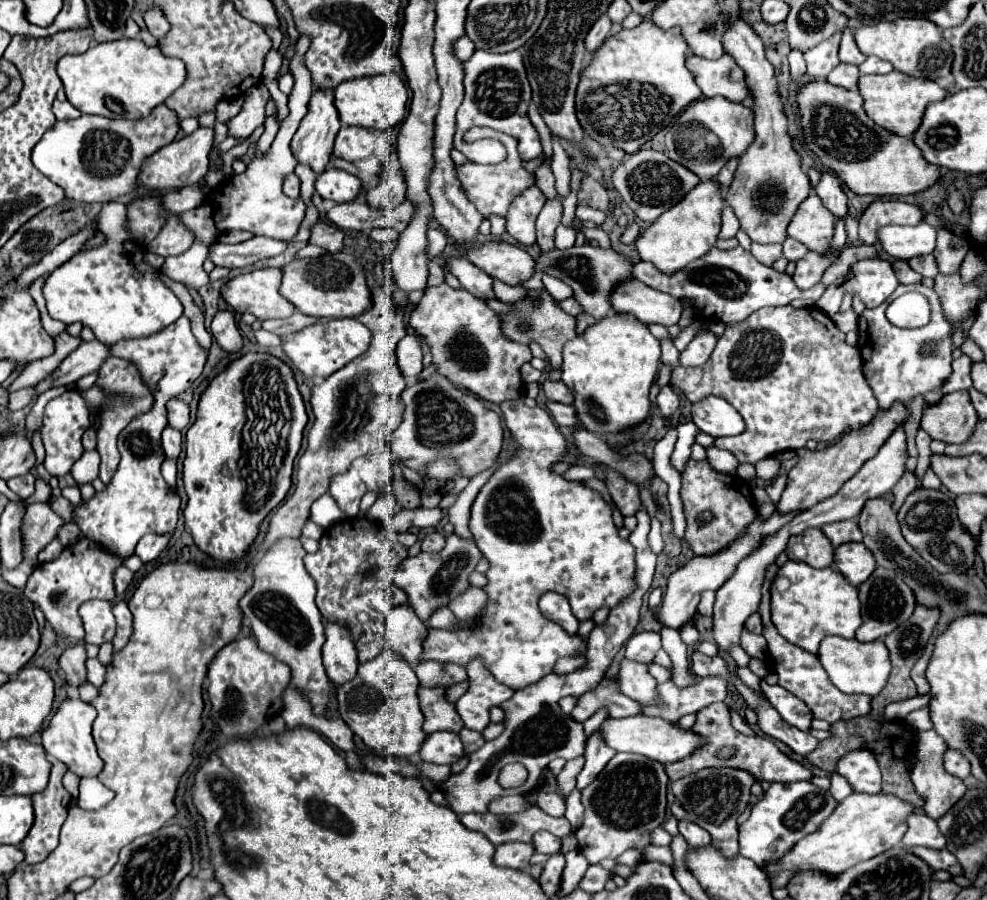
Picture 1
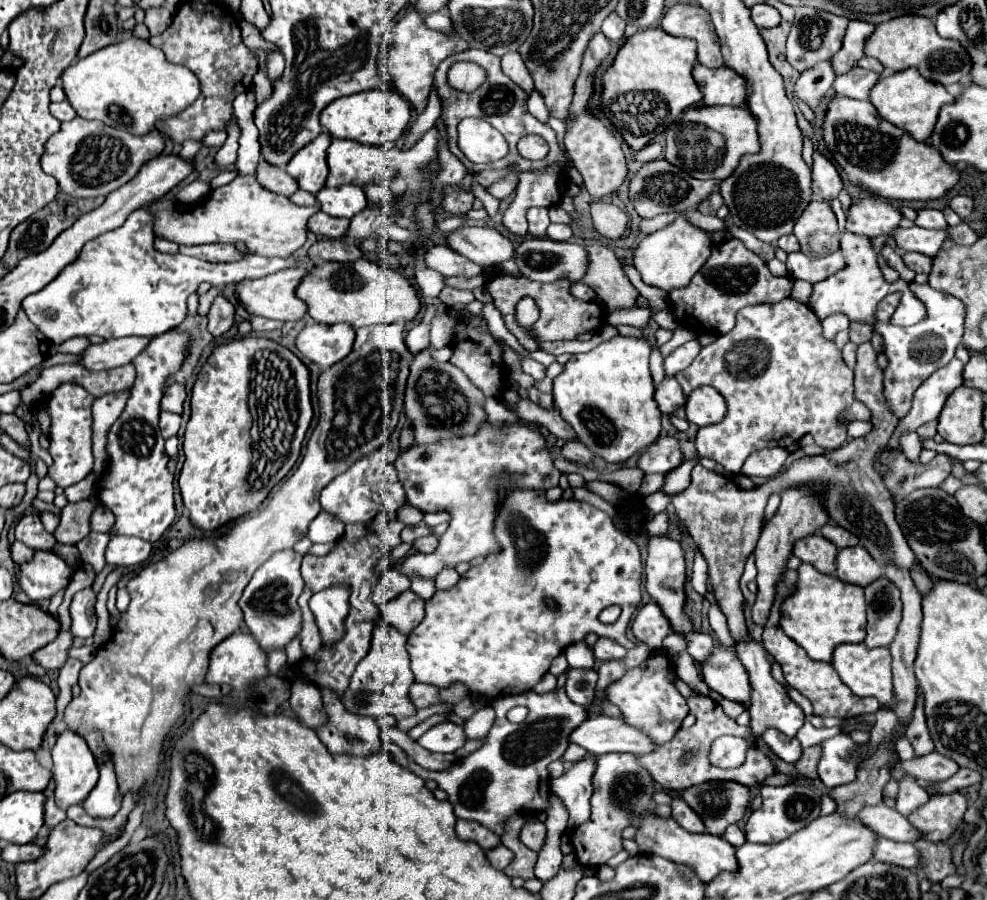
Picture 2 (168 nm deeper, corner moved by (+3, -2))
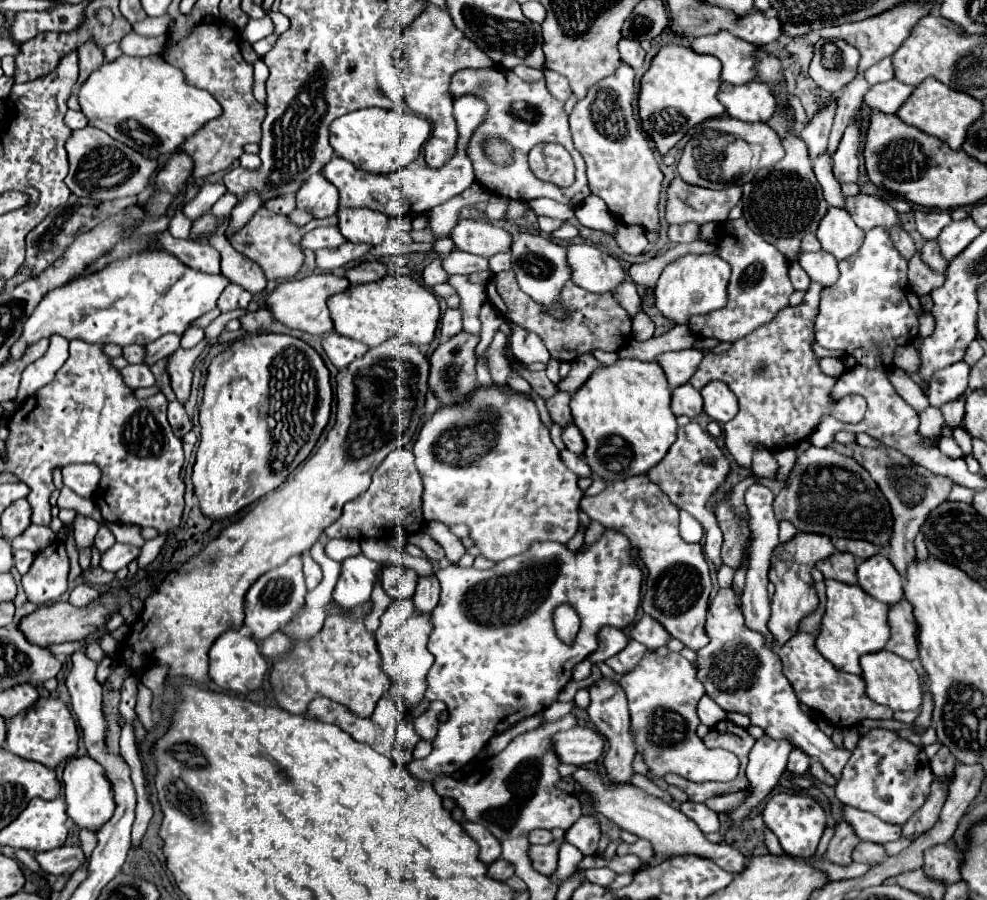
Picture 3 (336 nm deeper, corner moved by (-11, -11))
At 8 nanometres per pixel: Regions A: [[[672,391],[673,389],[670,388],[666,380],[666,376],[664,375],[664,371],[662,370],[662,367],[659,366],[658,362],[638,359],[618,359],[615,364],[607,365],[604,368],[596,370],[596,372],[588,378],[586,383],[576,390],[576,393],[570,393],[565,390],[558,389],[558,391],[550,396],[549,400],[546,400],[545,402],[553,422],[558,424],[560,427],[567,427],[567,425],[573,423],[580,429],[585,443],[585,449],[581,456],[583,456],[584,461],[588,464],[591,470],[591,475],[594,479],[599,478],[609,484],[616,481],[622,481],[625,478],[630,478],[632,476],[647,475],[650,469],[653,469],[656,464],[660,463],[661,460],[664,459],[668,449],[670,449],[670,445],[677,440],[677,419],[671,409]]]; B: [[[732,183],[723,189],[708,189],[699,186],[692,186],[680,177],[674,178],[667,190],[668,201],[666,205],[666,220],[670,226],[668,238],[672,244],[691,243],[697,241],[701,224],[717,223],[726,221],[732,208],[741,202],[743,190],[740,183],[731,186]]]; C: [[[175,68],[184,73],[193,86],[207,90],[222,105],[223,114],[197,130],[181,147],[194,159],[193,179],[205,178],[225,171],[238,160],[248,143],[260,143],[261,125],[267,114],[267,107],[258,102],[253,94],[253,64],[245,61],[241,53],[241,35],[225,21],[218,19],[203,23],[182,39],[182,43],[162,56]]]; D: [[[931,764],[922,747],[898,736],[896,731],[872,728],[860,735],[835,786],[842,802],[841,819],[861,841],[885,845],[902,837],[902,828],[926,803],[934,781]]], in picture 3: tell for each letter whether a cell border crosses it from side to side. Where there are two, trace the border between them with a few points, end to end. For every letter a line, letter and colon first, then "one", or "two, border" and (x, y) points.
A: two, border (573, 393), (568, 403), (573, 422)
B: two, border (670, 225), (672, 223), (680, 224), (688, 221), (693, 221), (699, 225)
C: one
D: two, border (843, 805), (846, 804), (868, 811), (884, 821), (894, 823), (900, 827)

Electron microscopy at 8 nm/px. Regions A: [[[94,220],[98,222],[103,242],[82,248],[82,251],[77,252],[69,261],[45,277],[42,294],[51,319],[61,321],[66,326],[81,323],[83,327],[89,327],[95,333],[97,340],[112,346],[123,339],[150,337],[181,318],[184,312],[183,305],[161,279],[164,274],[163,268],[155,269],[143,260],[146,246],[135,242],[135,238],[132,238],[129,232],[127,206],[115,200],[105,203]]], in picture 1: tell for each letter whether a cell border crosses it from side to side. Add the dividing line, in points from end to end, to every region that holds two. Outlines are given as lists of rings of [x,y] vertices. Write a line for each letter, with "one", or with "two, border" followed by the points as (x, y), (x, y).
A: one

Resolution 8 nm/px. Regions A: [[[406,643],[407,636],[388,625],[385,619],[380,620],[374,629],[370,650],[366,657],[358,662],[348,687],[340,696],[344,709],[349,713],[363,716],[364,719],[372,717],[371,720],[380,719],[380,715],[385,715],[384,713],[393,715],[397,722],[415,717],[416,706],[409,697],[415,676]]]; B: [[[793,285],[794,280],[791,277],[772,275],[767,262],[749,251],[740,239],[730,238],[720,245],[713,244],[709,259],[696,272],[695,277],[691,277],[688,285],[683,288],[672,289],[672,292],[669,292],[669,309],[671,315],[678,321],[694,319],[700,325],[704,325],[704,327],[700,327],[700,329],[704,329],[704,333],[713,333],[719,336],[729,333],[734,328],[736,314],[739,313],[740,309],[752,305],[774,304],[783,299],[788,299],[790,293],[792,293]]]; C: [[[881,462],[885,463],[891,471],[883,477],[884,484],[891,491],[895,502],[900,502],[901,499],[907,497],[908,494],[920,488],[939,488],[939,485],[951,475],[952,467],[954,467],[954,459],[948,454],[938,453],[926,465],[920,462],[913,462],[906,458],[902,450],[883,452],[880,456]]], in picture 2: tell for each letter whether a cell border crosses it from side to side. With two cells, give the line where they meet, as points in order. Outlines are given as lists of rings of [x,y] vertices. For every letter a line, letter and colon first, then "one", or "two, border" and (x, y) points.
A: one
B: one
C: one

